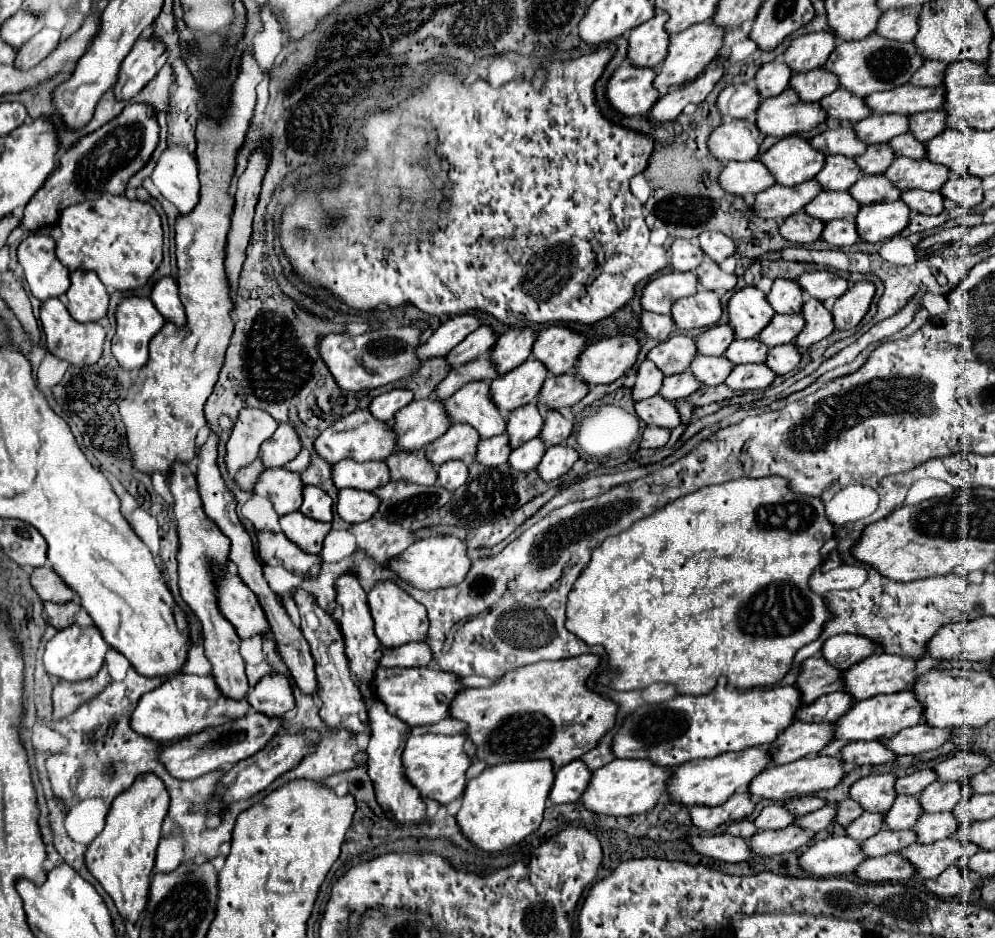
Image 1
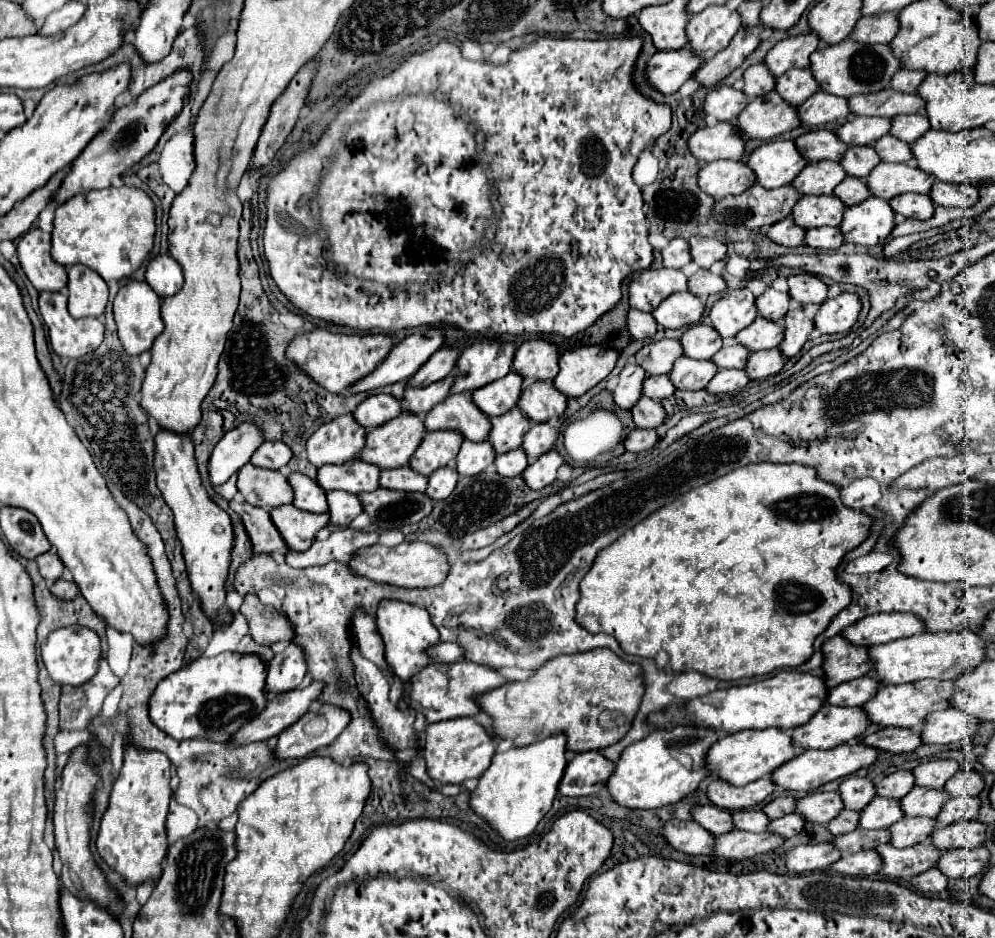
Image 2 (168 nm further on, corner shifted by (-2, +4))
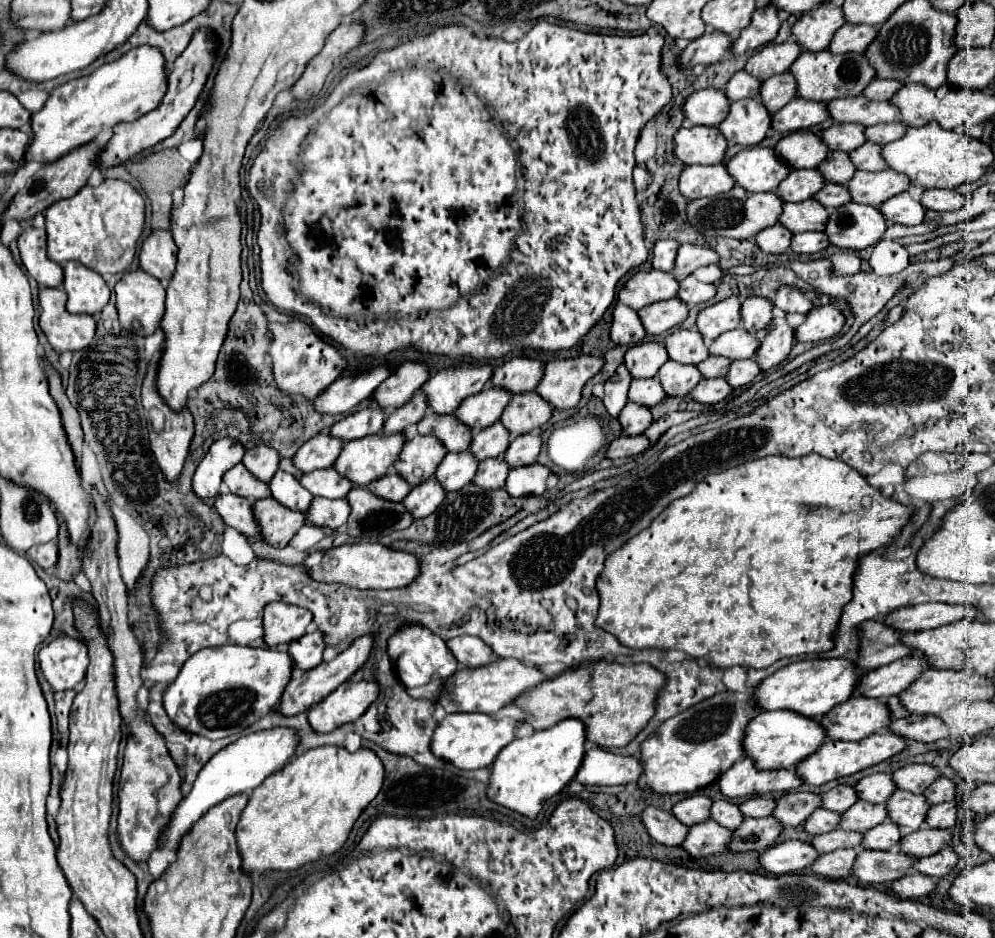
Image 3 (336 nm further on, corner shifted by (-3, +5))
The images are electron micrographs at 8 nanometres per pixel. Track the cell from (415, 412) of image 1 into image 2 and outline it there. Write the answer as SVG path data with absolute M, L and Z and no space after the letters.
M401 413L393 421L387 421L373 431L369 429L365 445L355 459L377 465L381 471L405 467L413 451L419 447L423 435L423 421L413 413Z

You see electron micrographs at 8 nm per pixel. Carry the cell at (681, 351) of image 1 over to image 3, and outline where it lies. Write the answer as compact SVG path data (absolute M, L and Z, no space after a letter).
M660 342L636 344L624 356L624 364L630 370L632 378L652 378L658 374L664 362L668 362L668 352Z

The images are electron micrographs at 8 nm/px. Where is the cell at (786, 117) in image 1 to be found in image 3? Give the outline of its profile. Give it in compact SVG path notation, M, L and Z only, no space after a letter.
M758 98L732 102L730 114L718 126L730 144L756 146L772 128L772 114Z

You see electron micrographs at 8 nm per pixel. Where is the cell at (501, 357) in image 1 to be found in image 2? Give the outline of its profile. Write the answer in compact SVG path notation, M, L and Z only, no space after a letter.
M501 341L475 343L465 349L455 363L455 383L451 393L475 391L489 381L497 381L511 371L515 345Z

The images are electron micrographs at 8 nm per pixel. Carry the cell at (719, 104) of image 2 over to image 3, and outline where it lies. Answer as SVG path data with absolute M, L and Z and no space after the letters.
M704 88L696 90L684 104L686 118L692 124L702 126L718 126L730 112L730 100L722 90Z

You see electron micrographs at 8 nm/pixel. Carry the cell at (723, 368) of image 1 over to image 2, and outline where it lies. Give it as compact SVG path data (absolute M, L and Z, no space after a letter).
M679 357L673 363L673 369L669 371L669 379L673 381L675 389L703 389L713 375L717 373L717 367L713 361L697 361L689 357Z

